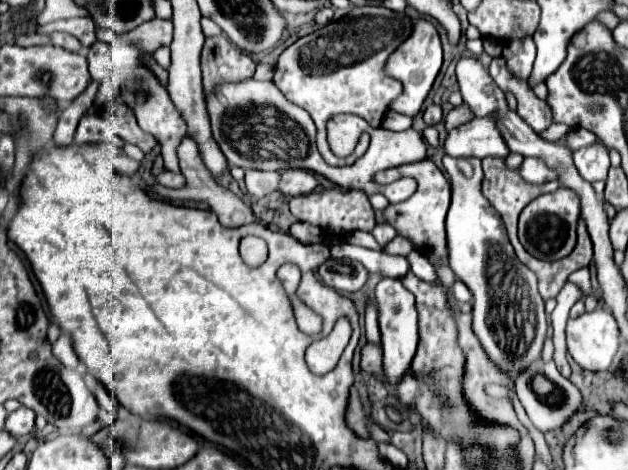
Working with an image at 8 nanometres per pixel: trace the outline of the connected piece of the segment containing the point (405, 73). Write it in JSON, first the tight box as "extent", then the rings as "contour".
{"extent":[385,20,443,116],"contour":[[[417,20],[409,42],[403,42],[389,56],[389,62],[385,64],[385,74],[403,84],[403,94],[393,102],[395,112],[415,116],[421,110],[421,106],[423,106],[423,102],[435,82],[435,76],[439,74],[441,62],[443,62],[443,48],[441,48],[441,38],[439,38],[437,28],[427,20]]]}

